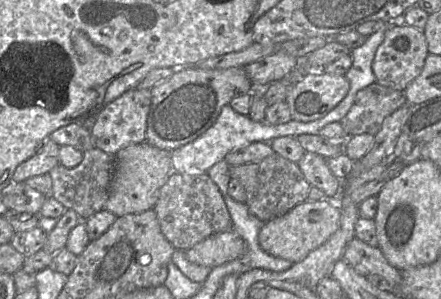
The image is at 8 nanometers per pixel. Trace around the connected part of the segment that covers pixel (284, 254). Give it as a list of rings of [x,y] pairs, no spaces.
[[[306,200],[286,214],[264,223],[259,233],[259,243],[267,253],[289,260],[302,261],[310,252],[323,245],[338,229],[341,210],[338,200]]]

